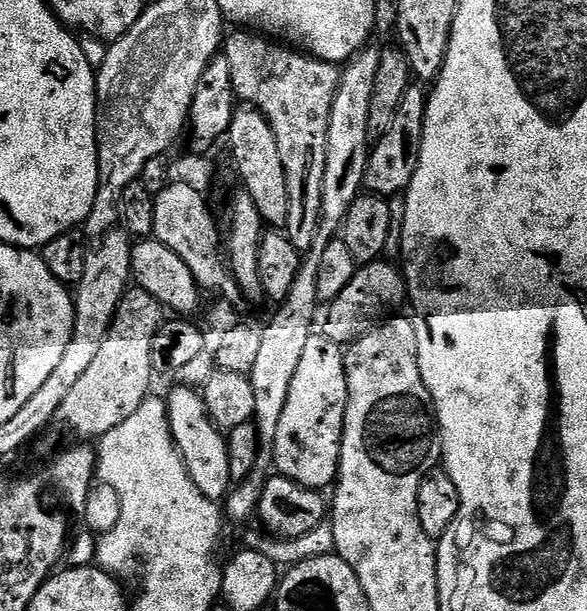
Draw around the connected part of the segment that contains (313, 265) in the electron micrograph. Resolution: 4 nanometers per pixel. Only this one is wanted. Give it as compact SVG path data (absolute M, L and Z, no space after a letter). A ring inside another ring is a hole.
M366 48L360 50L354 58L350 58L344 63L341 70L341 83L337 89L337 95L331 106L331 120L327 128L327 164L323 172L323 200L321 201L321 226L317 230L317 235L313 241L313 246L304 255L299 272L295 276L295 284L291 284L291 292L276 307L273 319L269 322L269 327L262 329L262 340L260 341L260 353L256 359L255 366L248 373L251 384L255 388L255 414L254 422L257 428L257 435L262 444L260 452L257 454L256 463L250 467L246 475L247 480L237 485L229 492L225 500L225 514L233 520L239 522L249 519L256 515L258 502L261 499L262 488L273 468L273 444L278 432L279 423L282 420L283 410L287 404L287 392L291 392L291 379L295 377L295 371L299 369L299 360L303 356L307 340L315 333L313 321L317 318L317 293L315 287L319 276L319 256L323 256L323 248L327 248L329 242L334 241L335 235L345 224L345 217L351 208L351 204L356 200L358 194L362 193L365 185L365 169L369 163L369 152L371 149L371 139L369 137L369 117L371 116L371 92L375 92L375 72L379 72L382 51L380 49Z

